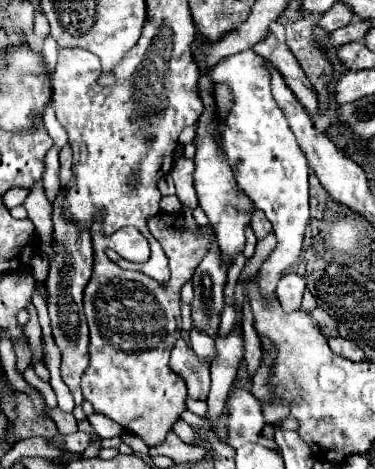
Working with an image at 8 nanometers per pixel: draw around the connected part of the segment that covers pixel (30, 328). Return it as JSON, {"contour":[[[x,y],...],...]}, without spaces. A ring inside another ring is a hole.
{"contour":[[[32,303],[27,306],[30,315],[29,322],[23,327],[24,334],[27,336],[31,349],[33,351],[33,359],[42,359],[42,331],[38,321],[36,308]]]}

